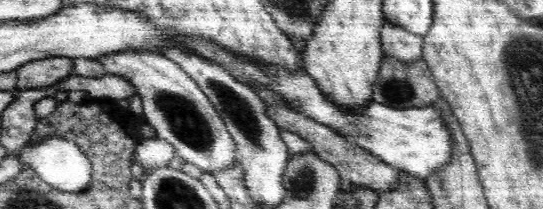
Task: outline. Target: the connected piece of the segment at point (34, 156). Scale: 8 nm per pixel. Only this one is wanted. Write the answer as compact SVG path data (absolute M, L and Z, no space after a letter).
M53 135L44 137L44 141L40 143L28 145L26 165L34 170L44 182L60 191L80 191L92 179L92 165L82 150L74 142Z

